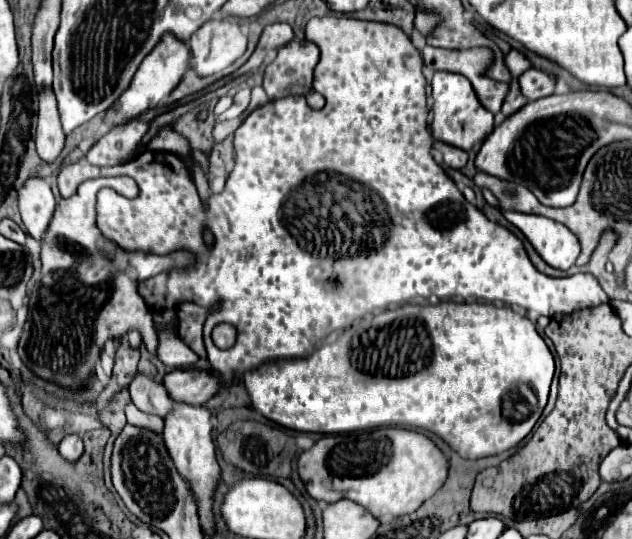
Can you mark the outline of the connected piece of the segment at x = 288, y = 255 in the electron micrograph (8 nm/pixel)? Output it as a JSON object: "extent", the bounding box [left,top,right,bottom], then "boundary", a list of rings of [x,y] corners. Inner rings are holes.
{"extent":[58,17,608,383],"boundary":[[[314,17],[308,21],[306,25],[306,39],[316,43],[320,47],[320,63],[314,69],[314,81],[312,81],[312,89],[322,93],[326,99],[326,105],[320,111],[314,111],[308,107],[304,95],[288,95],[276,101],[270,101],[258,109],[254,109],[244,121],[242,125],[236,129],[234,133],[234,149],[236,149],[236,165],[234,171],[230,173],[230,177],[226,179],[226,187],[222,193],[210,195],[208,203],[204,207],[194,179],[184,163],[182,157],[166,153],[166,151],[150,151],[146,149],[144,153],[136,155],[132,161],[124,163],[124,165],[114,165],[114,167],[94,167],[88,163],[70,163],[64,165],[58,173],[58,189],[60,195],[64,199],[72,197],[78,189],[80,183],[92,179],[92,177],[112,177],[112,175],[128,175],[132,177],[138,187],[140,187],[140,195],[136,199],[126,199],[122,195],[118,195],[112,189],[102,189],[98,193],[98,201],[96,201],[96,227],[100,229],[100,233],[114,241],[118,247],[122,247],[124,251],[146,251],[146,253],[158,253],[158,255],[166,255],[172,253],[176,249],[188,249],[196,255],[196,263],[190,265],[188,269],[178,269],[178,271],[168,271],[168,273],[160,273],[152,279],[144,279],[138,283],[138,293],[142,295],[142,299],[146,301],[148,309],[154,313],[166,311],[166,309],[178,309],[182,303],[190,301],[202,307],[212,307],[214,303],[222,303],[222,309],[212,313],[206,323],[204,323],[204,345],[206,345],[206,353],[208,353],[208,361],[212,365],[214,371],[218,371],[222,377],[230,379],[236,377],[236,383],[240,383],[244,371],[248,369],[256,369],[264,363],[270,361],[280,361],[280,359],[304,359],[310,357],[316,349],[316,343],[320,339],[324,339],[326,335],[330,335],[332,331],[344,329],[346,325],[350,325],[352,321],[364,317],[366,313],[374,311],[374,309],[384,309],[388,305],[402,305],[402,303],[410,303],[414,299],[428,299],[430,295],[436,295],[438,299],[450,299],[450,297],[460,297],[464,301],[476,301],[476,299],[484,299],[488,303],[492,301],[504,301],[506,305],[520,305],[528,311],[534,311],[538,315],[546,315],[552,317],[556,313],[572,313],[576,309],[584,309],[584,307],[596,307],[602,303],[608,303],[608,295],[604,293],[604,289],[600,287],[598,279],[592,273],[576,273],[570,277],[562,277],[562,279],[554,279],[548,277],[544,273],[540,273],[528,259],[522,241],[510,233],[506,227],[486,219],[486,215],[476,209],[472,203],[468,203],[464,199],[464,195],[458,191],[458,187],[454,185],[454,181],[442,171],[442,167],[434,161],[430,149],[432,149],[432,141],[430,141],[430,129],[428,129],[428,105],[426,105],[426,79],[422,73],[422,55],[420,51],[414,47],[414,43],[410,41],[410,37],[396,25],[390,23],[378,23],[378,21],[360,21],[360,19],[348,19],[348,17]],[[352,213],[360,213],[358,217],[358,235],[352,235],[352,221],[350,215]],[[204,229],[208,229],[214,237],[212,245],[204,243]],[[218,323],[232,323],[238,331],[238,341],[232,349],[218,349],[212,343],[212,329]]]}

